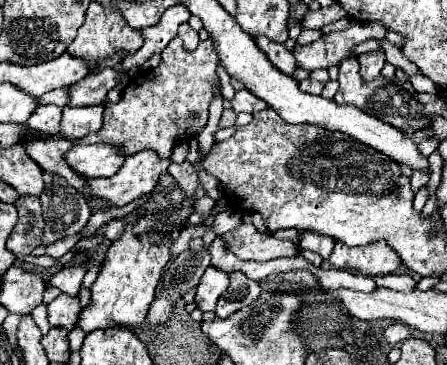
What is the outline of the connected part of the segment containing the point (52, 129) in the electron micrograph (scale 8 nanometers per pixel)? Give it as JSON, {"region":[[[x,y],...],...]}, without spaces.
{"region":[[[38,105],[38,109],[30,115],[26,125],[38,131],[44,131],[44,133],[58,133],[60,113],[62,109],[56,105]]]}

